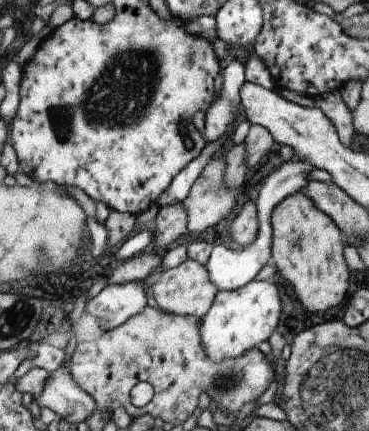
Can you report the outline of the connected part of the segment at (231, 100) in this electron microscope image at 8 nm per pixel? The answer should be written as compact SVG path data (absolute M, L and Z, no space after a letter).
M236 59L228 61L228 67L222 73L222 89L220 97L212 101L212 105L204 111L206 113L206 125L202 131L202 137L208 143L216 141L218 137L224 135L224 129L230 123L236 123L236 115L240 111L240 87L246 81L244 75L244 65L238 63Z

